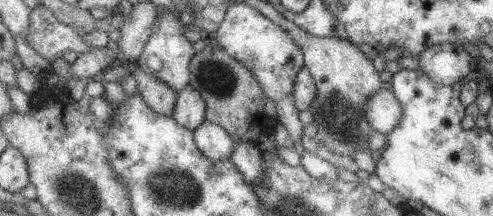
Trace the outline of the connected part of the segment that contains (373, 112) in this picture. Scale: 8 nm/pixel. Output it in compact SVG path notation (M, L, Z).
M387 86L368 99L365 115L374 130L388 134L401 124L404 110L391 86Z

